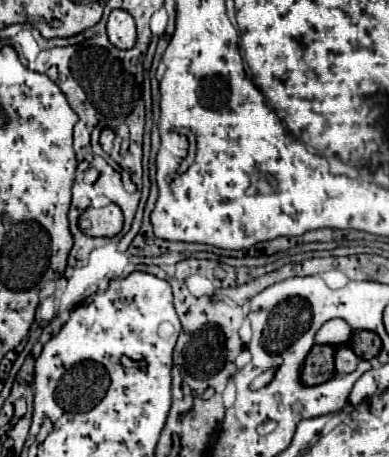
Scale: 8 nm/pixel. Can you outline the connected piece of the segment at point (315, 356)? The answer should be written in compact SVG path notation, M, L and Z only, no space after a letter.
M314 346L302 368L302 380L308 386L322 384L334 376L334 348Z

